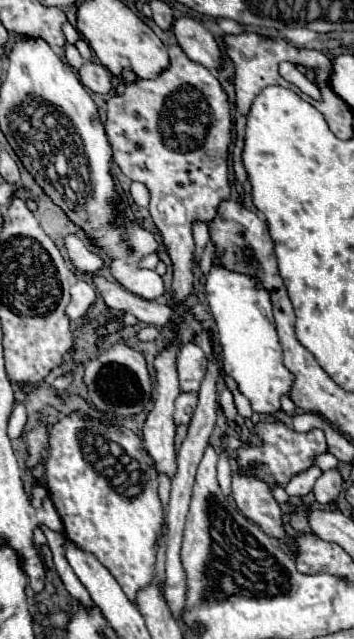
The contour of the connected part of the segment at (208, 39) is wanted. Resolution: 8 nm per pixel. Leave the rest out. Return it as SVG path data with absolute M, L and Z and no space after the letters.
M179 17L173 23L173 33L179 41L179 47L191 61L201 63L207 69L221 67L221 51L213 35L199 21L191 17Z

